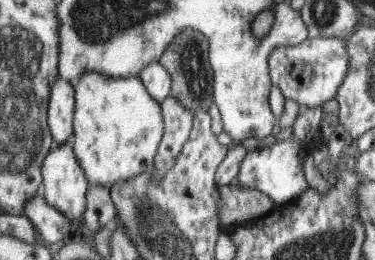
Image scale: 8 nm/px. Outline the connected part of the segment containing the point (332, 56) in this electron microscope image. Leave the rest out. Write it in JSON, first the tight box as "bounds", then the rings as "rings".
{"bounds":[268,38,350,108],"rings":[[[306,38],[293,46],[278,46],[268,58],[271,83],[281,90],[285,99],[296,101],[302,108],[321,107],[334,98],[339,85],[344,81],[350,56],[342,38]]]}

